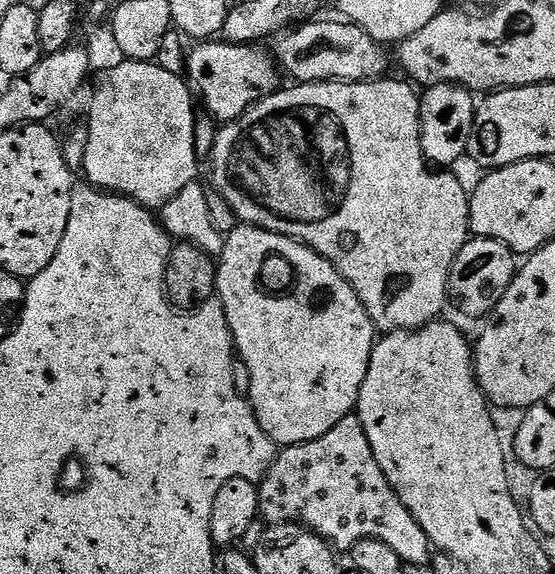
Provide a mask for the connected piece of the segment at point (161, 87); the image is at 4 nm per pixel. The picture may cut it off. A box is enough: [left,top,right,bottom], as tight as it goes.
[83,59,197,210]

